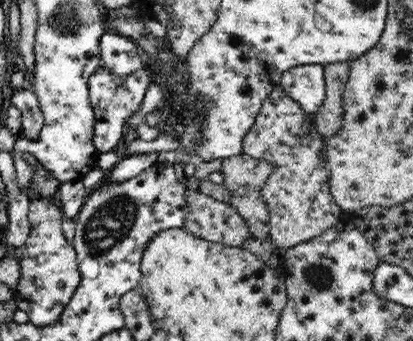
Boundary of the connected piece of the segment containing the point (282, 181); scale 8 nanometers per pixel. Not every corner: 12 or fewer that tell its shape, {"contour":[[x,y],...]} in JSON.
{"contour":[[277,87],[242,151],[272,161],[269,239],[340,222],[315,118]]}

